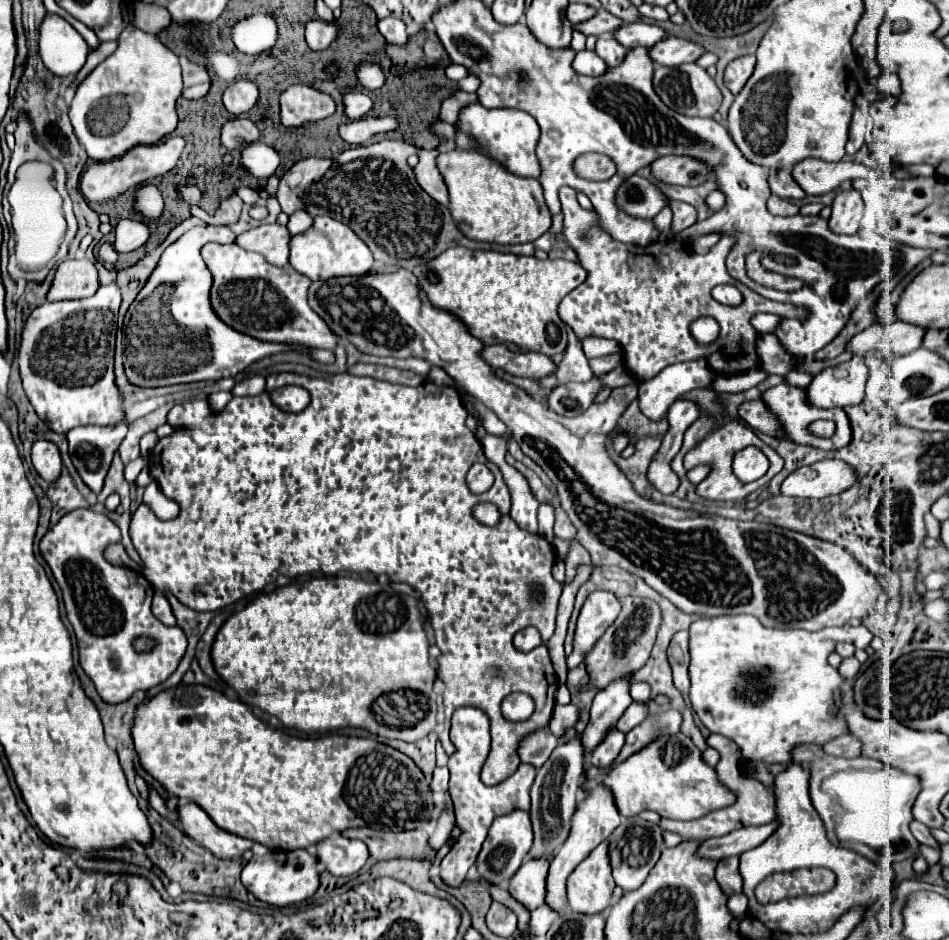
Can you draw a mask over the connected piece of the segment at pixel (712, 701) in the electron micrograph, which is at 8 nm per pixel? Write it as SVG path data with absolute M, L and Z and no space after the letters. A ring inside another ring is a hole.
M733 614L699 618L689 628L689 698L699 720L713 734L725 734L731 738L743 758L763 762L791 762L791 750L797 744L825 744L839 734L847 732L845 720L837 720L831 714L831 704L843 694L841 676L837 668L829 668L827 656L833 652L835 642L851 642L855 648L867 648L873 634L861 624L857 628L845 624L839 628L823 628L817 632L809 630L775 630L765 628L755 616Z

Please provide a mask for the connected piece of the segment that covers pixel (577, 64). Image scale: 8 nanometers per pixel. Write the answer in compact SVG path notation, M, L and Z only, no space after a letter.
M583 50L583 52L579 52L579 54L575 56L575 60L573 60L573 70L575 70L577 74L597 78L597 76L601 76L601 74L607 70L607 66L605 66L605 62L603 62L595 52Z

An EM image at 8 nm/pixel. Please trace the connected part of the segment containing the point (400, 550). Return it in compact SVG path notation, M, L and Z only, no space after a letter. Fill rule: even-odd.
M349 372L343 374L335 374L329 378L307 378L301 374L269 374L267 382L271 382L271 390L281 386L281 384L297 384L303 386L305 390L309 390L311 394L311 402L309 406L299 412L299 414L289 414L279 410L277 406L273 406L273 402L269 400L267 394L259 394L259 396L251 396L251 398L233 398L221 412L213 412L209 410L209 400L191 400L185 404L175 404L171 408L171 412L167 414L167 424L173 426L173 434L161 438L151 456L149 456L149 472L151 476L157 480L157 484L161 484L161 492L171 498L173 502L179 504L181 512L177 518L173 520L165 520L161 522L153 510L147 504L141 504L133 516L131 516L131 524L129 524L129 536L131 542L135 546L135 550L139 552L141 560L143 560L143 576L155 586L155 590L161 592L171 592L181 604L185 604L191 610L197 612L205 612L205 610L219 610L227 604L233 604L237 600L241 600L243 596L255 594L259 590L263 590L267 584L275 582L281 574L283 576L297 576L297 574L313 574L313 572L323 572L323 574L337 574L341 570L347 572L371 572L371 574L389 574L391 582L405 582L409 586L413 586L413 590L417 590L421 594L421 602L427 608L431 626L435 630L435 644L441 650L441 656L437 658L439 662L439 670L437 676L445 682L445 692L443 692L443 704L445 704L445 730L439 734L439 740L445 748L447 754L453 752L451 740L449 740L449 720L451 714L461 708L461 706L475 706L479 710L483 710L490 720L490 736L491 745L490 752L485 761L485 766L481 770L481 780L487 786L499 784L505 778L509 778L517 766L519 766L519 756L517 756L517 744L519 740L549 724L553 706L555 706L555 698L551 698L557 692L557 676L555 670L551 666L551 658L549 658L549 650L547 646L537 646L531 652L519 652L513 646L513 636L517 630L525 628L525 626L535 626L541 634L543 644L551 638L553 630L555 630L555 616L557 616L557 602L561 596L561 584L553 580L551 576L551 566L555 562L553 556L553 548L551 544L539 534L529 534L525 530L521 530L513 518L509 516L509 508L511 508L511 498L509 498L509 490L507 484L503 482L501 470L485 458L485 454L479 440L475 438L475 434L465 426L465 418L467 418L467 408L461 402L461 396L455 388L441 388L435 386L431 382L423 382L417 388L409 388L409 386L399 386L399 384L389 384L389 382L381 382L375 378L367 378L367 376L353 376ZM476 462L485 464L493 476L495 476L495 484L483 492L483 494L473 494L467 488L465 476L467 470ZM481 502L491 502L499 508L501 520L491 528L481 524L475 516L473 516L473 508ZM541 584L545 590L545 600L541 604L531 600L531 586ZM511 692L525 692L535 700L535 712L529 720L523 722L511 722L505 720L501 714L501 702L507 694Z

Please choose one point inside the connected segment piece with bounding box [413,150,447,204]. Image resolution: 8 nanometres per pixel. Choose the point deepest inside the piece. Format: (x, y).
(428, 177)

